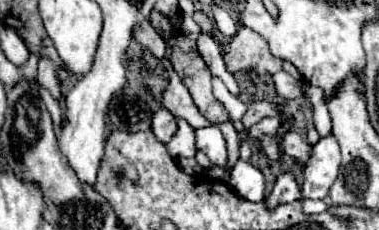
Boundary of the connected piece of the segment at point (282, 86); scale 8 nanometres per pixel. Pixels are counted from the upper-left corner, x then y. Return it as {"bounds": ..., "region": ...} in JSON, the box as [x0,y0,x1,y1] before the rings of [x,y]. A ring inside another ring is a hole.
{"bounds":[272,71,309,100],"region":[[[278,71],[272,77],[274,77],[277,94],[286,100],[303,96],[301,86],[309,85],[304,79],[296,80],[294,77],[290,77],[286,71]]]}

